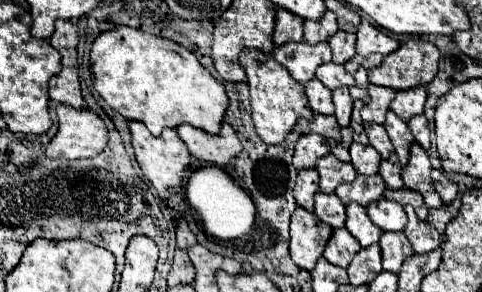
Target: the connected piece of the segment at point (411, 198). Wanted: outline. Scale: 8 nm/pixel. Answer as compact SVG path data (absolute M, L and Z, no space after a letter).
M401 188L401 190L385 190L385 198L389 198L389 200L395 200L395 202L399 202L399 204L403 204L403 206L407 206L407 204L411 204L413 208L415 208L415 212L417 212L417 216L421 218L421 220L427 220L427 206L425 206L425 202L423 202L423 198L421 198L421 194L419 192L415 192L415 190L407 190L407 188Z

